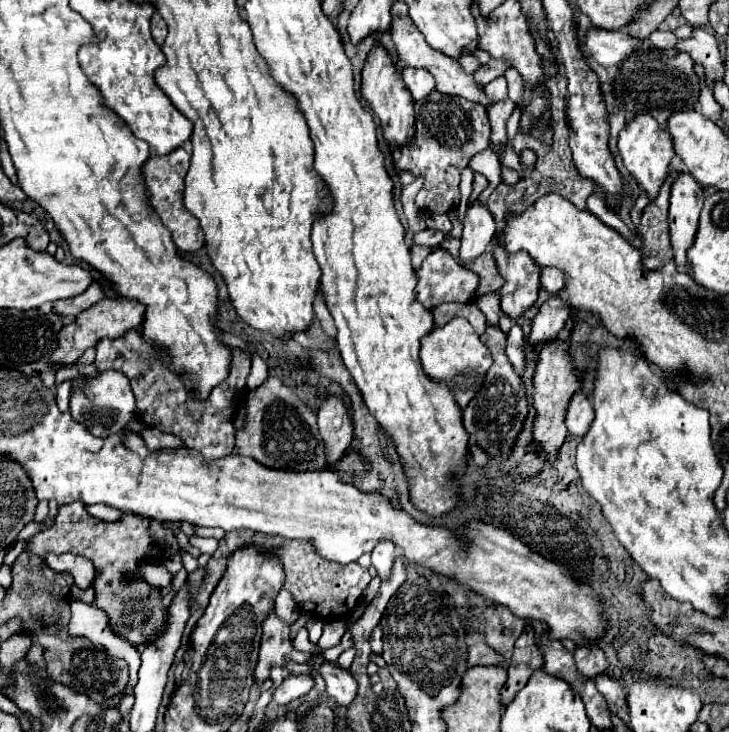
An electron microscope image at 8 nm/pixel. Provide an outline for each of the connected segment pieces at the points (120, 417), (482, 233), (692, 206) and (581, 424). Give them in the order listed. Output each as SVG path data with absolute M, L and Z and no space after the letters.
M106 370L98 372L94 376L82 376L86 380L84 388L72 386L70 390L70 414L74 422L84 424L90 434L98 438L108 438L116 432L120 432L132 418L134 418L134 394L130 390L130 382L122 372Z
M472 200L466 208L464 216L464 232L462 232L462 246L460 246L460 258L464 262L472 262L480 254L486 252L488 244L492 242L492 236L496 232L496 222L490 214L490 210L480 204L478 200Z
M680 172L670 196L669 228L672 250L674 250L674 264L678 270L688 270L686 252L694 244L696 230L698 230L698 216L704 204L704 190L694 180L692 174Z
M578 392L578 394L572 398L570 408L568 408L568 414L566 414L568 432L570 432L572 436L582 436L582 434L588 432L592 420L594 420L592 400L590 400L584 392Z

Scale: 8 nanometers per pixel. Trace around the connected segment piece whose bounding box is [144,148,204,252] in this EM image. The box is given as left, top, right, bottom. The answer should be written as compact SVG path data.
M178 148L168 156L152 154L150 160L144 164L144 180L150 190L150 204L156 210L156 214L160 216L162 224L172 232L172 240L180 252L196 252L204 246L204 236L200 234L200 226L196 224L196 218L190 216L190 212L182 204L184 178L188 172L188 158L190 158L190 154L184 152L184 148Z

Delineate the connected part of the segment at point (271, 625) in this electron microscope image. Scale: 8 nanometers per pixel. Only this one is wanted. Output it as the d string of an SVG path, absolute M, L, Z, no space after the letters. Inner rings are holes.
M274 610L268 612L266 620L262 622L262 644L260 644L260 660L256 666L256 682L264 682L268 680L268 672L272 666L284 666L288 660L294 662L308 662L310 658L314 658L318 653L314 652L298 652L294 650L290 638L288 638L290 630L288 624L282 622Z

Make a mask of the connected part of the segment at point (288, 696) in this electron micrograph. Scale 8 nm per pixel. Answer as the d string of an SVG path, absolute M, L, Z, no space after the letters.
M300 674L300 676L286 676L284 682L274 690L274 698L278 704L288 704L292 700L298 700L300 696L308 694L314 688L312 674Z

